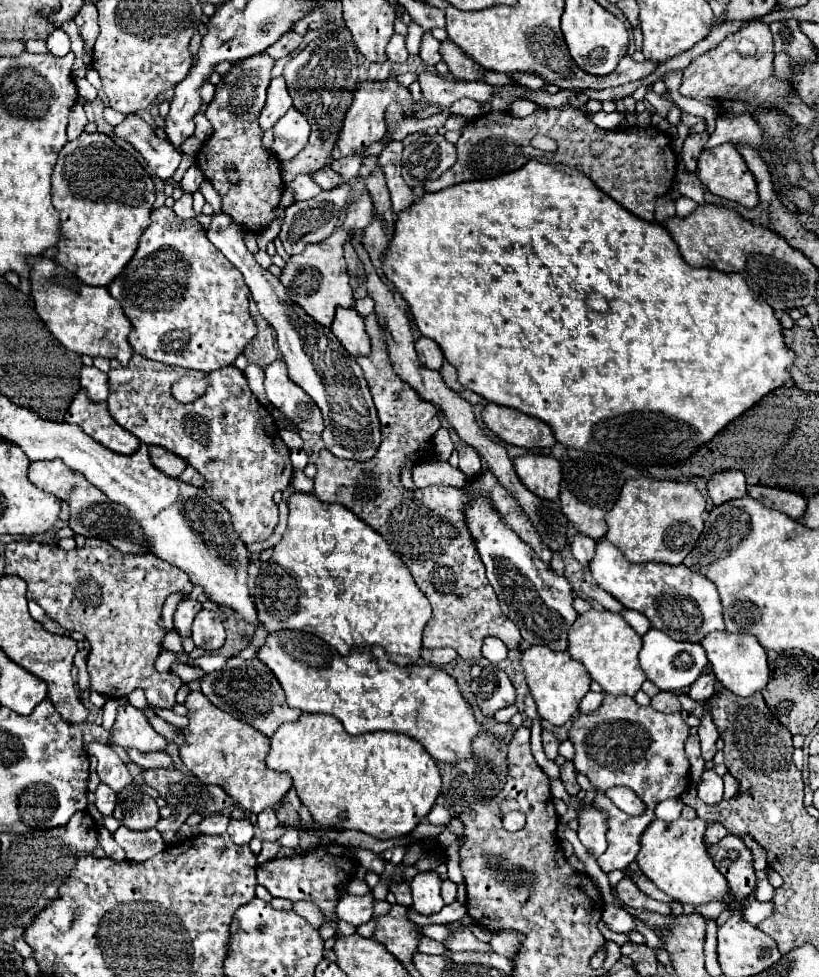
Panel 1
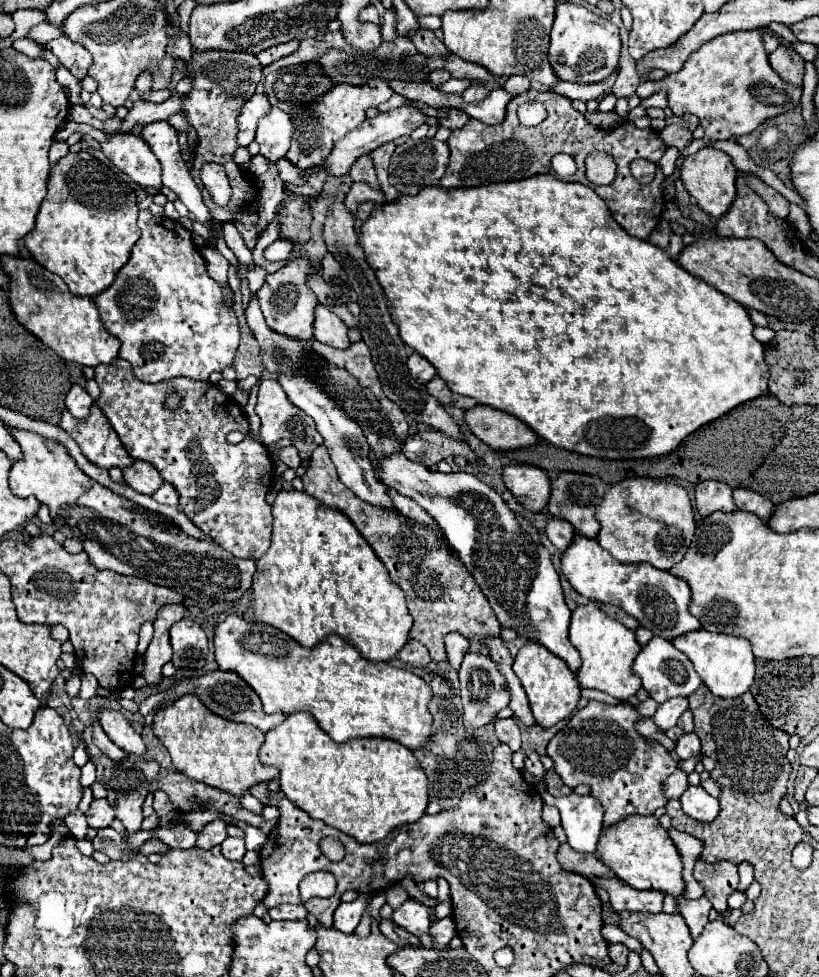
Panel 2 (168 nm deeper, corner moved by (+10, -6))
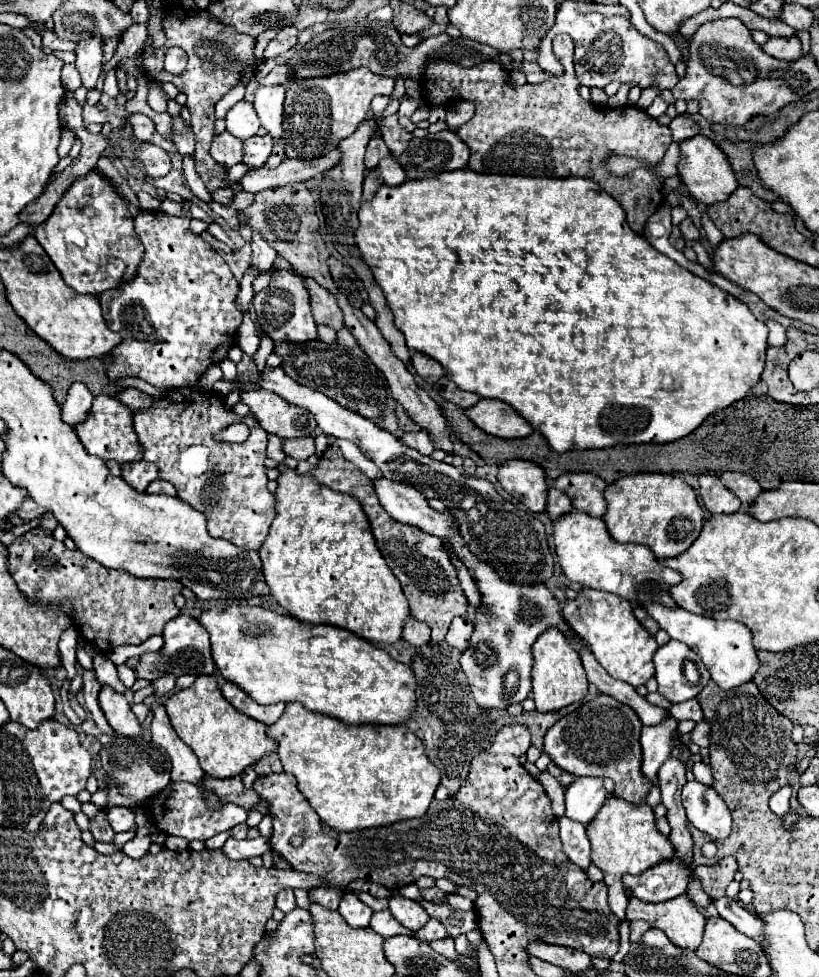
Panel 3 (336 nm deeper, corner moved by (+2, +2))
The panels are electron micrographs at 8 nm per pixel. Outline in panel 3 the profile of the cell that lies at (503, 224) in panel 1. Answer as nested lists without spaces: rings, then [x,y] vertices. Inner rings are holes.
[[[458,169],[430,179],[408,179],[398,187],[380,185],[372,201],[362,201],[358,219],[360,227],[354,233],[356,247],[360,249],[362,261],[372,269],[374,281],[384,291],[386,303],[394,313],[394,325],[402,331],[408,349],[420,351],[442,363],[444,375],[462,391],[472,391],[480,397],[500,399],[512,405],[558,453],[570,449],[604,449],[620,443],[670,443],[682,439],[700,427],[714,411],[744,399],[764,371],[768,347],[766,323],[758,321],[742,301],[686,271],[676,261],[658,253],[642,235],[630,231],[616,199],[590,179],[480,175],[470,169]]]

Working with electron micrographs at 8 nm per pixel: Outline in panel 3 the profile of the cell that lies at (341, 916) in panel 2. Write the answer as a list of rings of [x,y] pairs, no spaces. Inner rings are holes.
[[[346,893],[346,895],[340,899],[338,913],[340,913],[340,915],[344,917],[344,921],[346,921],[350,927],[354,927],[354,929],[368,927],[370,917],[372,917],[372,909],[366,907],[360,899],[356,899],[354,893]]]

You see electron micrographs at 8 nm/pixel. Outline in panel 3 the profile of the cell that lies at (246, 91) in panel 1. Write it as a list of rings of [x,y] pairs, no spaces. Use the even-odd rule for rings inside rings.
[[[166,5],[166,15],[162,19],[162,31],[166,35],[166,43],[162,47],[158,47],[154,51],[150,35],[148,41],[144,43],[144,51],[142,51],[142,67],[148,75],[150,81],[158,81],[164,83],[164,53],[170,47],[182,47],[188,53],[188,65],[180,75],[168,75],[168,81],[174,83],[178,87],[178,91],[182,91],[188,101],[186,107],[190,109],[190,117],[192,117],[192,131],[194,131],[194,139],[196,139],[196,153],[194,153],[194,161],[196,161],[196,171],[202,177],[206,189],[212,193],[220,187],[224,187],[224,167],[218,165],[208,149],[210,143],[214,139],[214,105],[218,99],[224,97],[224,93],[228,93],[240,79],[242,79],[242,69],[244,65],[252,65],[254,69],[258,67],[256,59],[254,59],[254,43],[256,39],[238,31],[232,31],[232,27],[220,23],[220,19],[212,19],[212,15],[208,15],[208,11],[200,11],[198,15],[190,15],[182,5]]]

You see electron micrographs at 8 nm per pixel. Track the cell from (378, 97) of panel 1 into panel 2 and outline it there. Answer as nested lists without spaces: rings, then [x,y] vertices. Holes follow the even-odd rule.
[[[370,79],[364,85],[340,83],[332,87],[326,95],[316,99],[316,103],[310,103],[308,107],[292,113],[296,133],[292,139],[292,147],[286,153],[286,159],[290,159],[298,169],[312,169],[316,165],[322,165],[336,141],[340,141],[348,131],[362,125],[362,121],[366,119],[366,109],[378,107],[380,103],[388,101],[390,95],[394,95],[394,91],[390,89],[386,79]]]

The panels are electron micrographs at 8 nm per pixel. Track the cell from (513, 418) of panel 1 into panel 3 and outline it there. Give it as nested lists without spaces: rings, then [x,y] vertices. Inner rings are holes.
[[[480,399],[476,405],[466,409],[466,415],[476,427],[494,437],[518,439],[532,433],[530,423],[524,421],[508,403],[498,399]]]

